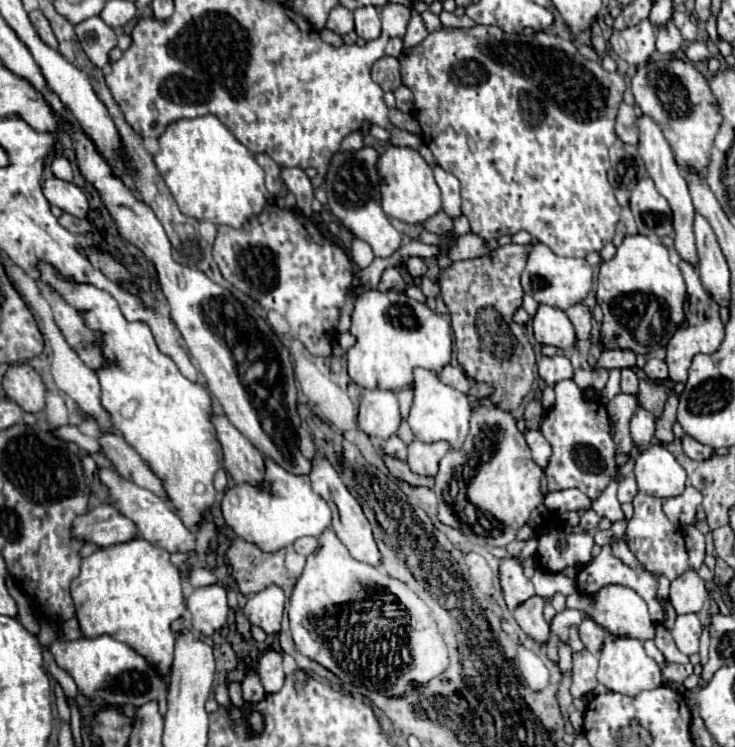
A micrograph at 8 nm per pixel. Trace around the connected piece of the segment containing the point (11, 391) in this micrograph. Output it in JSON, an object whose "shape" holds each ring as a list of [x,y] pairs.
{"shape":[[[18,363],[18,365],[10,365],[4,379],[2,379],[2,387],[6,391],[6,395],[18,403],[24,411],[28,413],[38,413],[44,409],[44,383],[38,375],[36,369],[32,369],[26,363]]]}

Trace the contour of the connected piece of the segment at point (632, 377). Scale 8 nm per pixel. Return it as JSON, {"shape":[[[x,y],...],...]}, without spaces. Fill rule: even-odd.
{"shape":[[[630,367],[620,369],[620,373],[622,373],[622,379],[620,379],[622,391],[624,391],[624,393],[638,395],[638,375],[636,375],[636,373],[634,373]]]}

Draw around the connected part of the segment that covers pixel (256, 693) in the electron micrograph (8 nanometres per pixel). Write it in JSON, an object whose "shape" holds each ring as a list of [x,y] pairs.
{"shape":[[[246,675],[246,679],[242,681],[242,691],[244,691],[244,701],[246,703],[260,703],[266,695],[258,675]]]}

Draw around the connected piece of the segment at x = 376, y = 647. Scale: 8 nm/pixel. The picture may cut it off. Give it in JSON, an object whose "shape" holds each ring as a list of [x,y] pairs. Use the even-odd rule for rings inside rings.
{"shape":[[[326,529],[318,541],[320,547],[314,555],[308,555],[304,573],[296,581],[290,599],[288,617],[296,649],[304,657],[332,671],[340,681],[366,687],[370,691],[382,693],[384,697],[400,697],[404,691],[416,691],[446,671],[448,649],[424,601],[404,583],[392,579],[386,571],[356,561],[332,529]]]}

